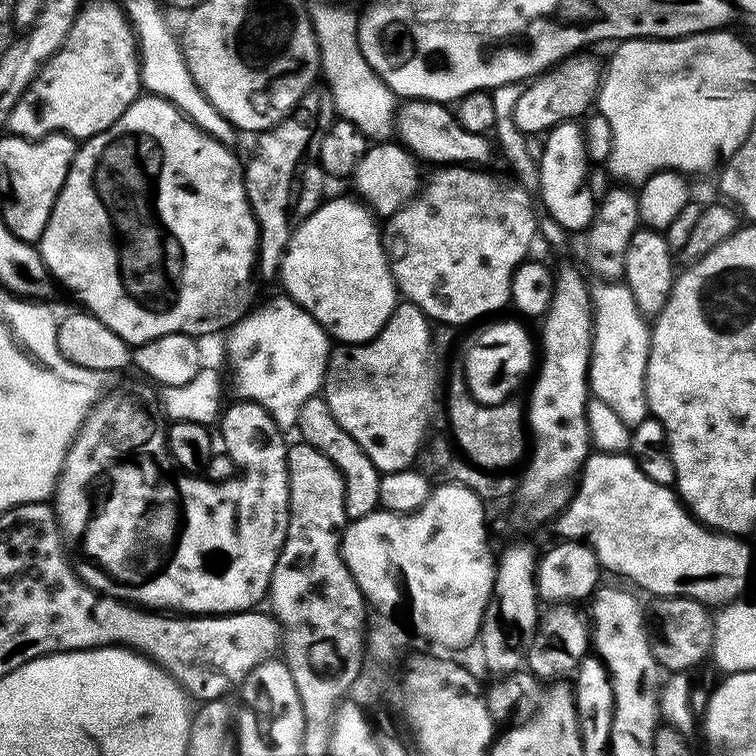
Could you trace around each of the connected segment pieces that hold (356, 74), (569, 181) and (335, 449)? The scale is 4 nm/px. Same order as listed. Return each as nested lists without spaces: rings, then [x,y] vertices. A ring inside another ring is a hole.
[[[316,2],[309,5],[311,26],[315,32],[316,44],[319,46],[321,73],[327,81],[326,87],[335,102],[337,115],[349,122],[363,135],[372,140],[389,139],[394,132],[396,96],[366,62],[357,40],[357,15],[342,6]]]
[[[565,122],[548,129],[543,137],[544,149],[538,152],[540,169],[539,203],[543,211],[569,234],[583,233],[592,227],[596,218],[598,200],[591,196],[588,185],[590,161],[586,154],[584,130],[579,123]]]
[[[317,394],[302,402],[298,410],[295,431],[300,432],[299,439],[303,443],[314,446],[319,452],[324,452],[326,458],[330,458],[330,462],[334,462],[340,473],[344,475],[345,514],[349,521],[366,518],[366,514],[377,511],[380,503],[378,486],[382,473],[372,465],[370,458],[366,458],[362,446],[358,446],[358,442],[354,442],[354,438],[350,438],[350,434],[342,430],[338,418],[334,418],[323,395]]]

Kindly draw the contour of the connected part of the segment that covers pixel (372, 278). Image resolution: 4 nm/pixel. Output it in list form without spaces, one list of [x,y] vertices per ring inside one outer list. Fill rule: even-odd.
[[[350,196],[350,198],[332,198],[328,201],[323,201],[319,207],[315,209],[304,220],[302,226],[298,226],[298,230],[290,238],[290,246],[284,255],[284,261],[280,264],[280,275],[278,277],[279,283],[284,283],[283,291],[290,299],[298,306],[308,311],[310,315],[319,322],[321,327],[325,329],[329,337],[340,344],[361,344],[368,343],[373,337],[377,335],[384,328],[385,323],[392,316],[393,310],[398,303],[398,289],[396,283],[393,282],[392,272],[389,269],[388,257],[385,254],[383,233],[381,225],[372,210],[368,208],[363,201]]]

